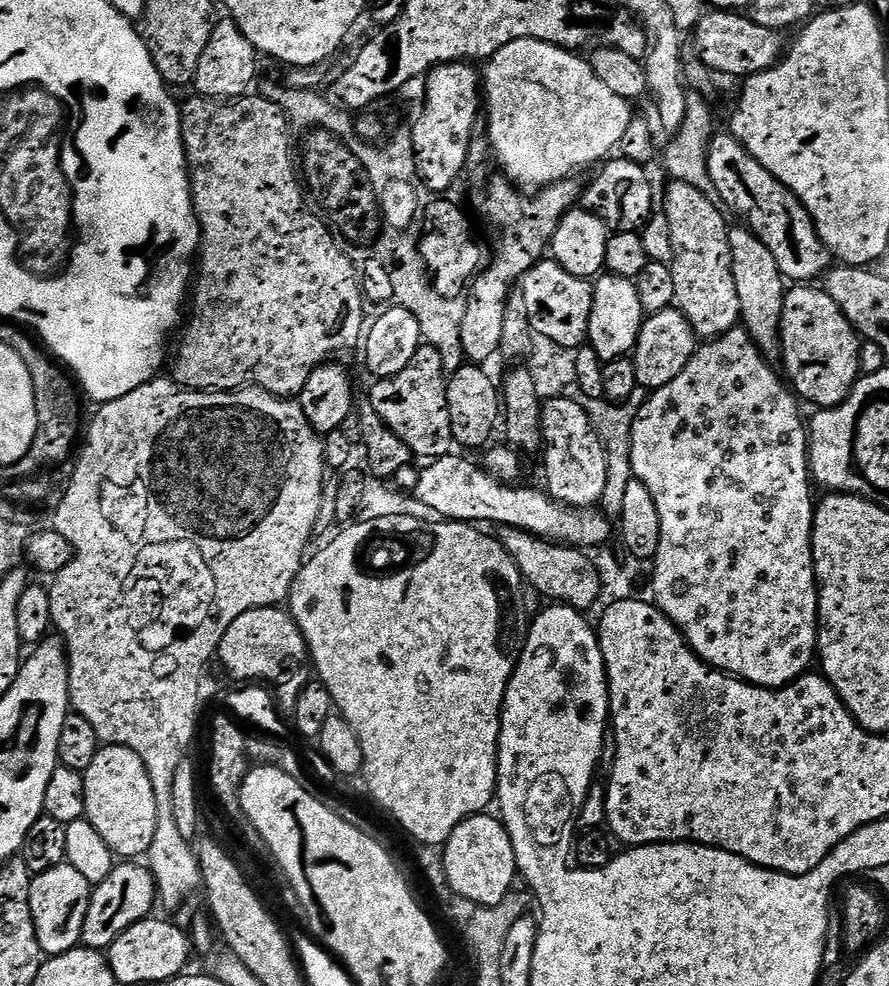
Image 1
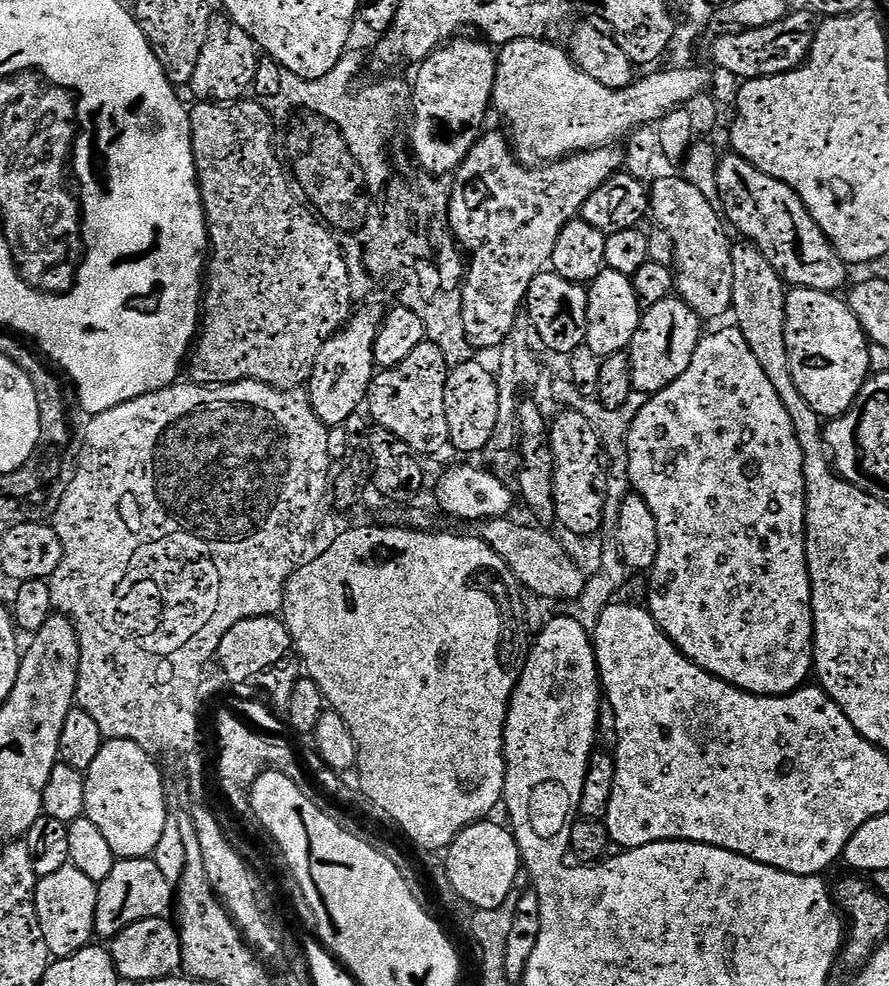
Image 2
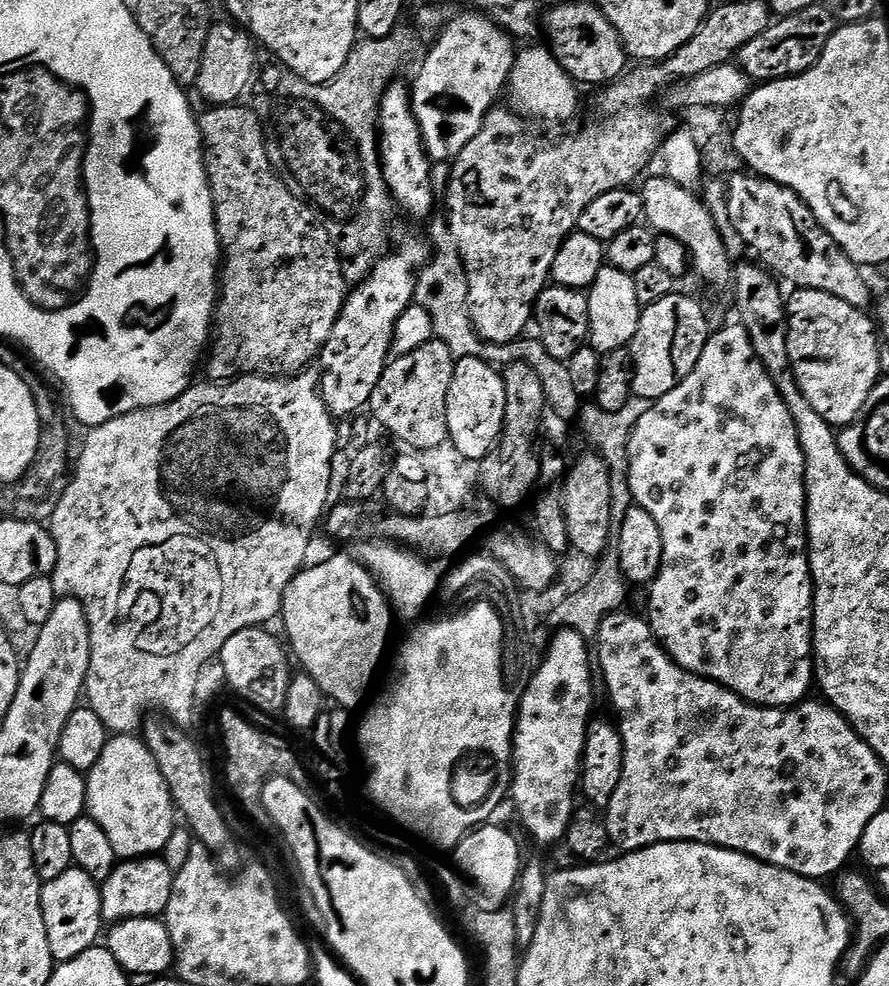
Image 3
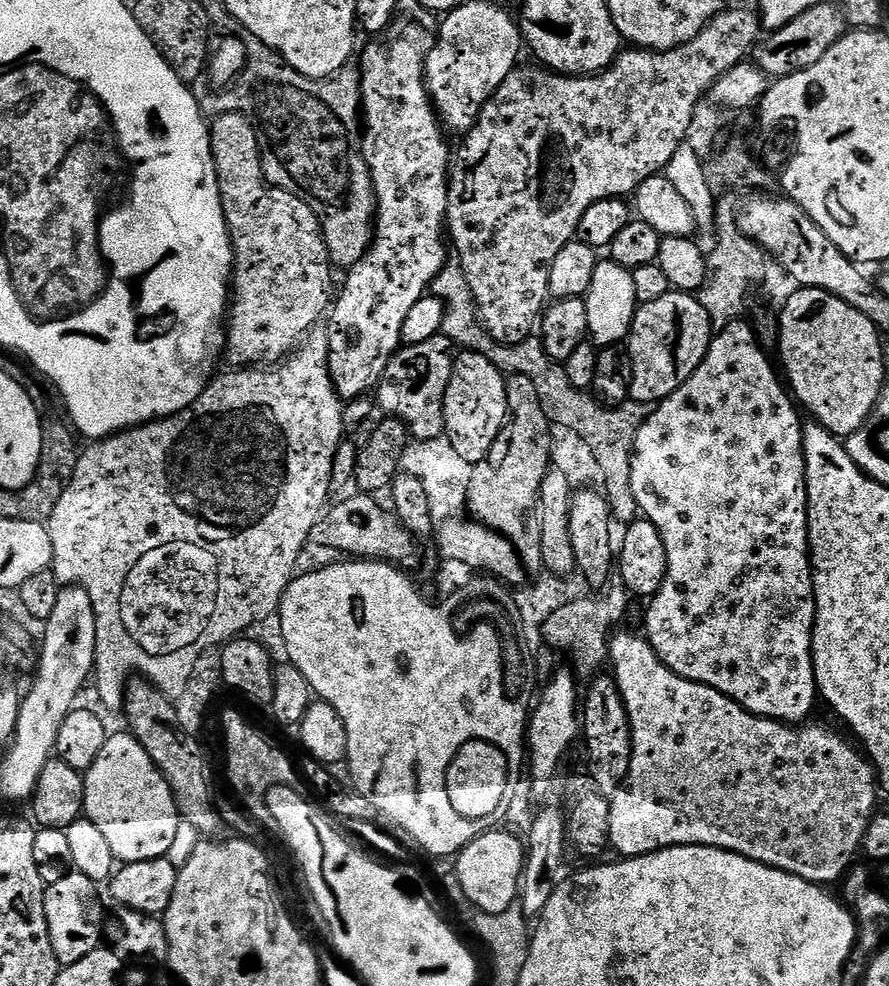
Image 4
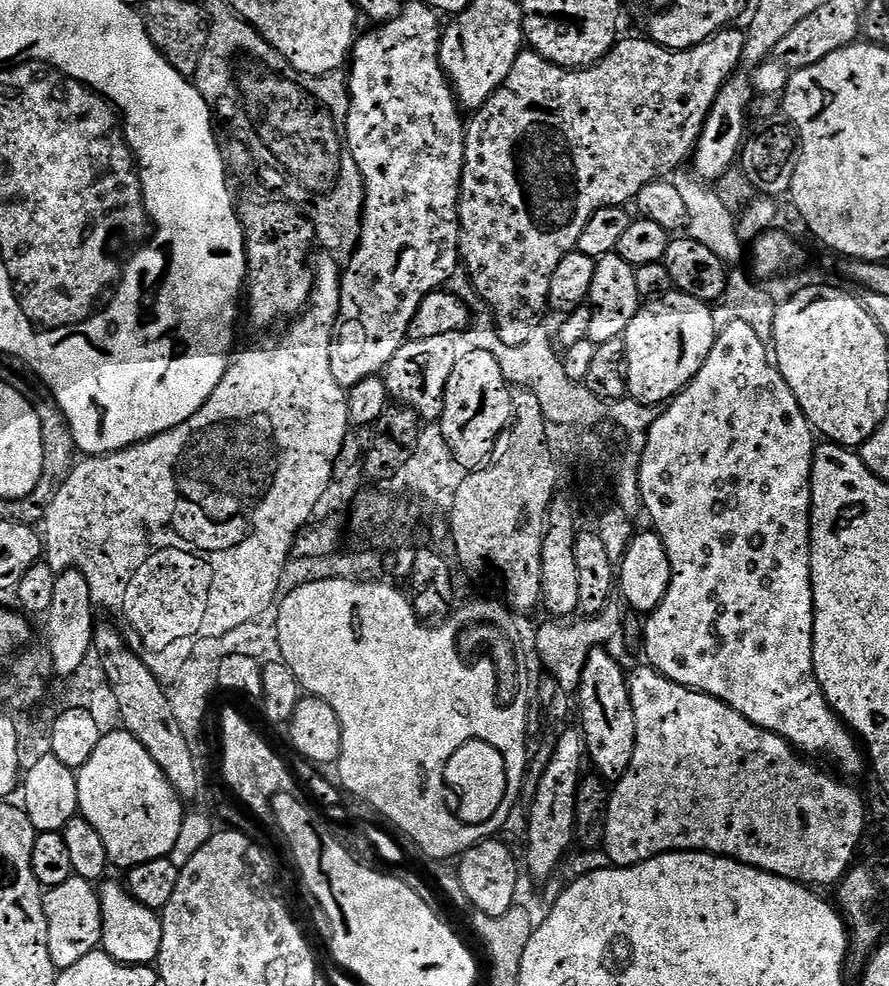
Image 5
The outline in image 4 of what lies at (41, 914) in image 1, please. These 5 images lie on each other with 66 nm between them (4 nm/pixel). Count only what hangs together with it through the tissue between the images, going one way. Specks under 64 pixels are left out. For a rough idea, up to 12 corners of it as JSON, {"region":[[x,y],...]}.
{"region":[[72,871],[44,889],[50,946],[61,966],[105,935],[101,889]]}

